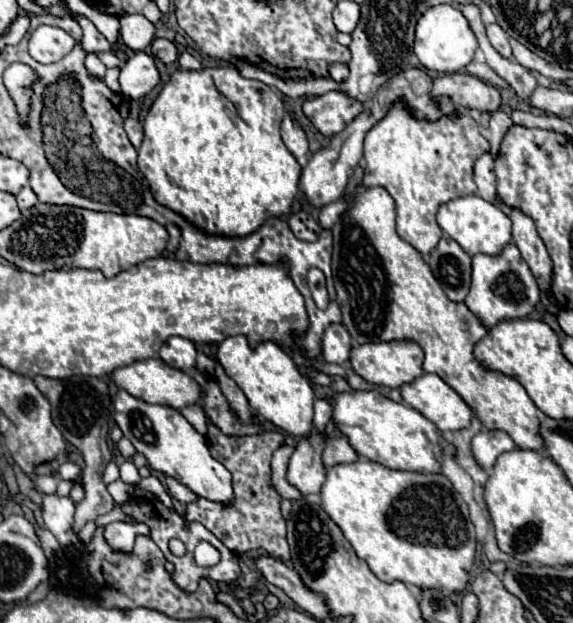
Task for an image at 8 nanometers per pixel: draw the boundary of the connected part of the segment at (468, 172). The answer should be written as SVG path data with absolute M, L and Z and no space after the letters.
M398 102L392 106L386 118L366 134L362 186L382 186L390 192L398 212L398 236L412 244L424 258L428 258L428 254L438 246L442 238L442 228L436 224L438 208L450 202L452 198L468 196L470 188L476 188L472 180L472 166L488 148L490 146L486 138L480 136L478 126L470 116L460 114L458 118L442 118L442 122L422 122L410 116L408 108L402 102Z

